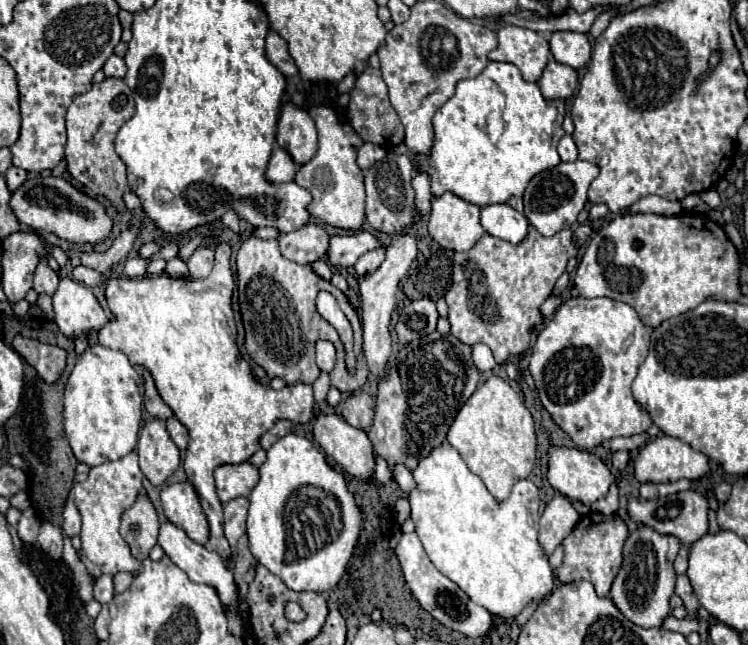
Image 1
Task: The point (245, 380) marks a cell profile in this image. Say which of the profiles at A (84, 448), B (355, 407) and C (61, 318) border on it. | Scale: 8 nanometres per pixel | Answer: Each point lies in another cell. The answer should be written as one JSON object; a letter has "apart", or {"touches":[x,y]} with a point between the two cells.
{"A":{"touches":[115,349]},"B":"apart","C":{"touches":[101,328]}}

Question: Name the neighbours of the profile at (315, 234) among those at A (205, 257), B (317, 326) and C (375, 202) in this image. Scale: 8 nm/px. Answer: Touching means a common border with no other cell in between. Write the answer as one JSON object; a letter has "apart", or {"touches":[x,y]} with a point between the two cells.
{"A":"apart","B":{"touches":[288,258]},"C":"apart"}

